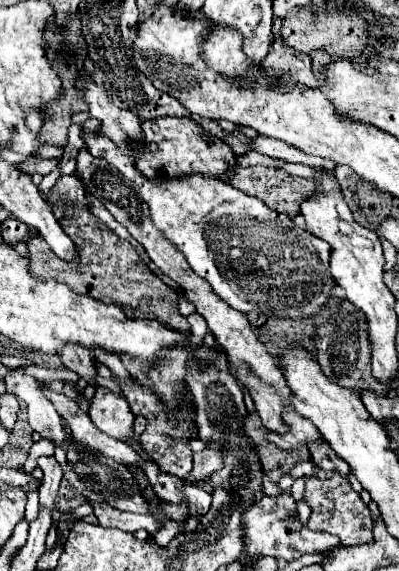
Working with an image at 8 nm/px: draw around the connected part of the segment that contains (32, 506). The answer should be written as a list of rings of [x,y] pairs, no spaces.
[[[31,491],[27,493],[27,497],[24,517],[30,523],[37,518],[39,513],[39,494],[36,491]]]

